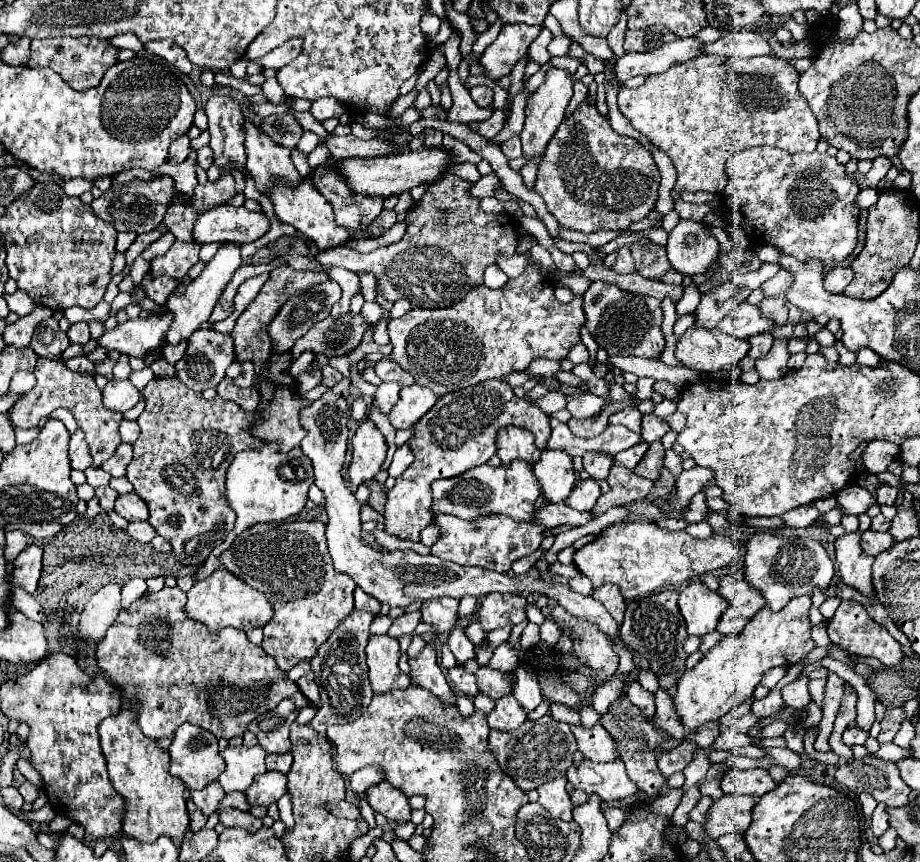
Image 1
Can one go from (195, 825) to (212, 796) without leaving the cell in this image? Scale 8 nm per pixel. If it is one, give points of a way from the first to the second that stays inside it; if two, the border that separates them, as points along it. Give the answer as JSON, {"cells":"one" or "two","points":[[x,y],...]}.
{"cells":"two","points":[[187,797],[189,799],[192,799],[194,801],[194,804],[196,804],[196,806],[207,817]]}

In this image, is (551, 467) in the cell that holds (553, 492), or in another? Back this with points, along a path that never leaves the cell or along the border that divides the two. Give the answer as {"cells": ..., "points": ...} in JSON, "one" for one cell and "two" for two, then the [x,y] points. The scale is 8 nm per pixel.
{"cells":"one","points":[[549,480]]}

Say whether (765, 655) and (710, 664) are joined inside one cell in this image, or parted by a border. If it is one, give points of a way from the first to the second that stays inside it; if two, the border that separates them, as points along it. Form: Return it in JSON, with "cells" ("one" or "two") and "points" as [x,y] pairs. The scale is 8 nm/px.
{"cells":"one","points":[[765,653],[756,647]]}

